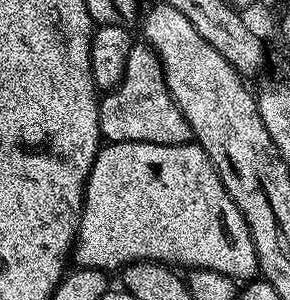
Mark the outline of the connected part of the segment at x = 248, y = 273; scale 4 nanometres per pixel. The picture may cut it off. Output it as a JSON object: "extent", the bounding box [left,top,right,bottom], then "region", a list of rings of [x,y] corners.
{"extent":[71,141,258,283],"region":[[[110,141],[102,144],[97,150],[97,158],[89,172],[89,178],[85,184],[85,197],[81,200],[81,215],[77,219],[77,236],[73,239],[73,247],[71,250],[72,260],[77,260],[76,264],[82,269],[103,269],[106,271],[120,271],[125,266],[130,265],[132,261],[159,261],[170,267],[182,267],[186,270],[190,269],[206,269],[207,271],[219,271],[219,275],[227,275],[232,277],[238,283],[248,283],[258,276],[257,252],[255,251],[255,243],[251,239],[251,231],[249,225],[243,219],[243,215],[239,211],[239,207],[231,199],[231,195],[227,195],[227,191],[223,187],[223,183],[219,179],[219,175],[215,171],[215,167],[211,163],[211,159],[203,152],[201,146],[196,143],[186,143],[184,145],[160,145],[159,143],[139,143],[138,141]]]}

